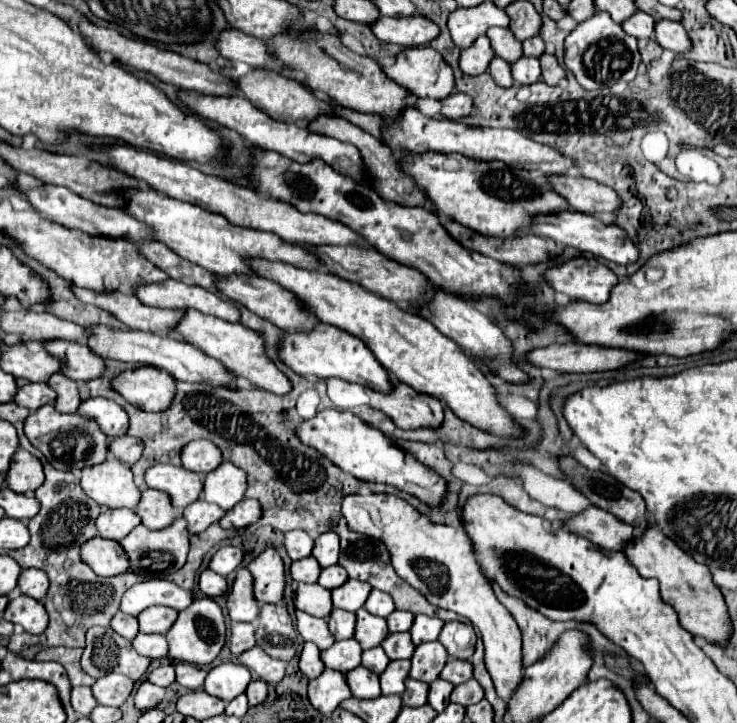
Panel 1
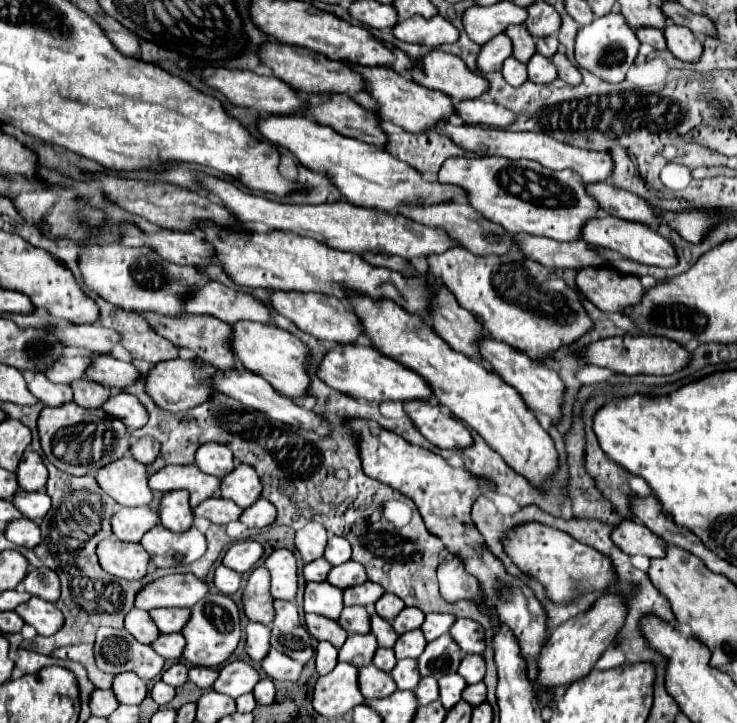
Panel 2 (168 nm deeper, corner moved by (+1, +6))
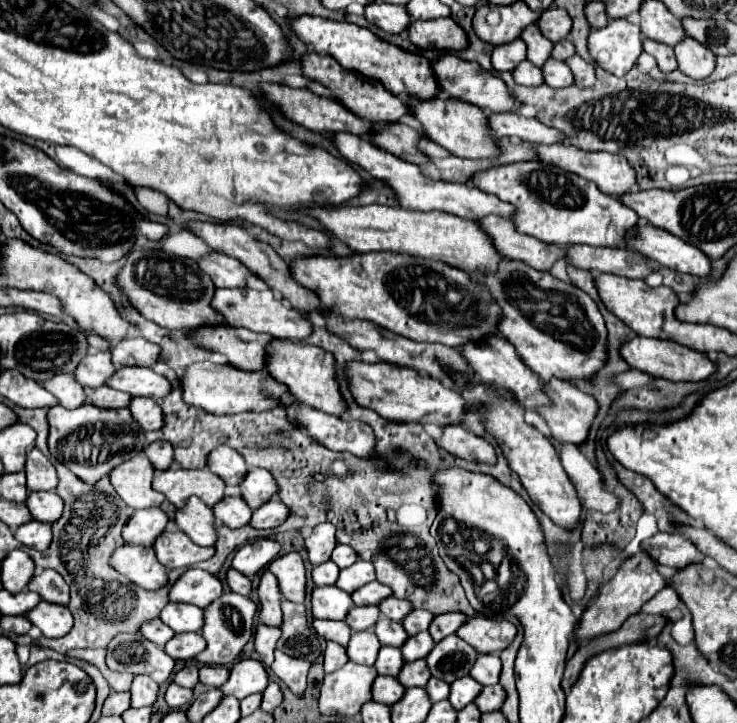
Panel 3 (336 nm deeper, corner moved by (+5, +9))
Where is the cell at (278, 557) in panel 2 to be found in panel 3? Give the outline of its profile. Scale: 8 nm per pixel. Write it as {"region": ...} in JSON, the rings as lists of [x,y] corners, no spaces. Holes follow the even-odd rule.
{"region":[[[291,552],[287,556],[281,556],[269,564],[269,570],[277,576],[279,588],[283,598],[291,602],[303,602],[305,600],[305,564],[301,554]]]}

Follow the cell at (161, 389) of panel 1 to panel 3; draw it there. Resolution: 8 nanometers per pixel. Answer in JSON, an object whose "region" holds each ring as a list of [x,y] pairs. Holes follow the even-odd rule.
{"region":[[[199,362],[191,364],[187,376],[181,380],[183,384],[183,398],[191,406],[201,406],[205,412],[211,414],[239,414],[239,412],[265,412],[275,408],[285,408],[293,404],[289,388],[277,382],[267,370],[247,372],[233,364],[213,364],[213,362]]]}

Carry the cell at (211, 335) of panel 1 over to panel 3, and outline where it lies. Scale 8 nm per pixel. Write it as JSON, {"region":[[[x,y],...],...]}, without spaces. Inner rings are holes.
{"region":[[[279,338],[279,342],[271,346],[271,362],[267,364],[267,370],[275,380],[289,386],[291,396],[299,404],[305,404],[305,406],[311,406],[311,408],[317,408],[321,412],[335,414],[335,416],[343,416],[349,410],[339,390],[335,356],[327,350],[321,350],[317,346],[301,346],[299,342]]]}

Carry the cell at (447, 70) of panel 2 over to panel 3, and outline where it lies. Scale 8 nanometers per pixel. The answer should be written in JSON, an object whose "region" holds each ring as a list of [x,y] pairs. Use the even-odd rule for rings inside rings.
{"region":[[[445,54],[435,64],[435,70],[437,70],[439,88],[449,98],[459,98],[463,102],[475,104],[481,110],[489,110],[491,114],[497,114],[497,112],[517,112],[521,108],[521,102],[517,102],[509,94],[507,84],[499,76],[493,76],[491,72],[483,70],[477,62],[467,62],[467,60],[461,60],[461,58],[453,56],[453,54]]]}

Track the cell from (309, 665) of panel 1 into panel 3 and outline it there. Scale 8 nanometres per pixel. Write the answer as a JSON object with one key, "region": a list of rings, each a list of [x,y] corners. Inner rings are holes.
{"region":[[[327,642],[327,650],[325,650],[325,660],[323,660],[323,668],[325,674],[339,670],[341,666],[345,666],[349,662],[347,650],[343,646],[339,646],[337,642]]]}

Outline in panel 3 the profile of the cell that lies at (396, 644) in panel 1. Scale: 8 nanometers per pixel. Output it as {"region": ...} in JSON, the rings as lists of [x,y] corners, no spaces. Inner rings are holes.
{"region":[[[427,632],[427,634],[417,634],[415,638],[409,638],[409,640],[403,644],[401,652],[403,652],[403,658],[405,658],[407,662],[411,662],[411,660],[427,658],[427,654],[433,650],[433,646],[435,646],[435,640],[433,640],[431,634]]]}

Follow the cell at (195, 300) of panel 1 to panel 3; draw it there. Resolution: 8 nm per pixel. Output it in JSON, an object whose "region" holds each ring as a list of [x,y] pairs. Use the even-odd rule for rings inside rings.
{"region":[[[235,288],[215,290],[213,306],[227,318],[227,324],[235,328],[249,328],[253,332],[269,332],[269,334],[275,334],[277,338],[289,338],[289,340],[303,340],[313,334],[313,324],[303,314],[299,314],[299,310],[287,306],[283,300],[277,300],[271,288],[247,290],[245,294],[243,290],[235,290]]]}

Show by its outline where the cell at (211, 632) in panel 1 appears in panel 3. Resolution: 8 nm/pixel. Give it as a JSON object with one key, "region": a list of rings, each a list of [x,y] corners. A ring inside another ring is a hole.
{"region":[[[227,592],[227,594],[223,594],[223,598],[219,598],[219,602],[213,602],[211,606],[207,606],[205,614],[207,614],[207,626],[203,626],[203,638],[207,640],[207,650],[203,650],[197,656],[197,662],[223,664],[223,666],[231,664],[253,636],[257,604],[245,596]]]}

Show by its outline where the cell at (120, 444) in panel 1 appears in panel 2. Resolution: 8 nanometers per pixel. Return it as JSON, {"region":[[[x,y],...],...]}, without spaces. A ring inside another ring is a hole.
{"region":[[[141,437],[135,443],[131,443],[129,451],[139,463],[147,465],[159,455],[159,441],[155,441],[153,437]]]}

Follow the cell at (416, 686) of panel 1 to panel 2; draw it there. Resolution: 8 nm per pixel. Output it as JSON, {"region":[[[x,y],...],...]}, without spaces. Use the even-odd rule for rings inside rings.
{"region":[[[421,677],[417,689],[415,689],[415,697],[419,701],[419,705],[429,705],[431,701],[439,699],[439,687],[437,687],[437,679],[435,677]]]}

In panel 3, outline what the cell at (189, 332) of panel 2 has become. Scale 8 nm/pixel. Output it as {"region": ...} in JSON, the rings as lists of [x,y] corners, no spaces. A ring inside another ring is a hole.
{"region":[[[219,328],[199,330],[203,336],[197,340],[203,348],[225,354],[231,364],[241,370],[261,370],[267,364],[267,346],[275,340],[271,334],[257,334],[247,328]]]}

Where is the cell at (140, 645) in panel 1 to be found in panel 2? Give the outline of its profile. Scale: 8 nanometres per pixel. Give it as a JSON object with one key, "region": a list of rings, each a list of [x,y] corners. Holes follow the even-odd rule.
{"region":[[[163,633],[151,643],[151,647],[165,659],[179,659],[183,645],[185,645],[185,641],[183,641],[181,633],[167,633],[167,635]]]}

